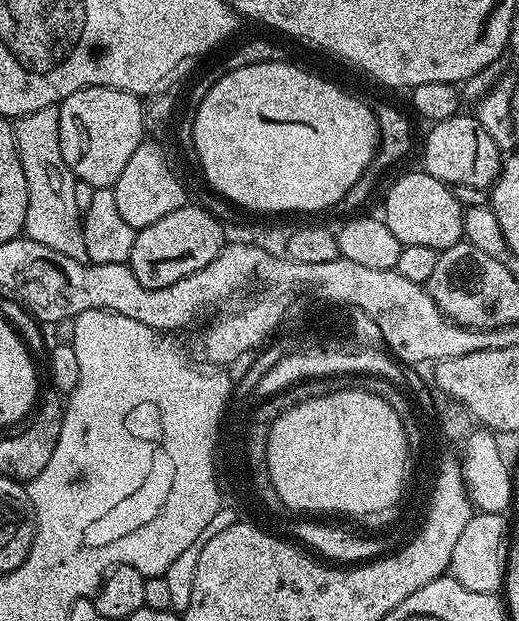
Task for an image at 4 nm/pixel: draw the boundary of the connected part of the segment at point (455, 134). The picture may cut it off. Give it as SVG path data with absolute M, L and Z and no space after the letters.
M456 115L444 121L434 122L427 133L427 142L423 145L422 168L438 181L452 187L468 185L471 189L490 190L499 178L501 168L501 150L473 115Z

